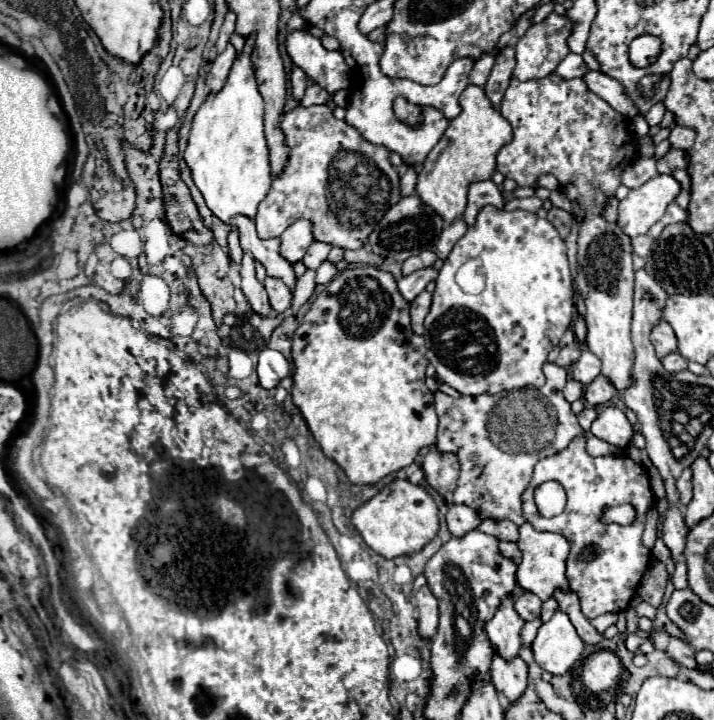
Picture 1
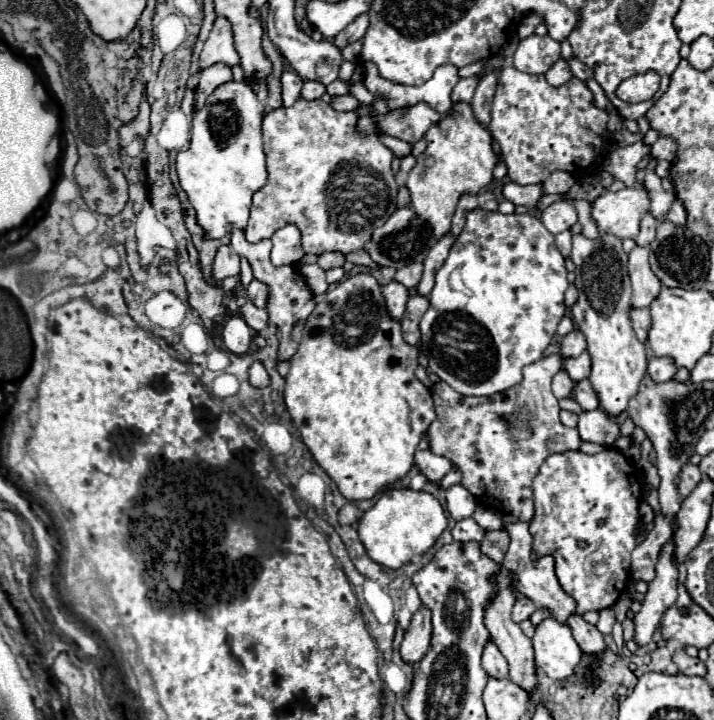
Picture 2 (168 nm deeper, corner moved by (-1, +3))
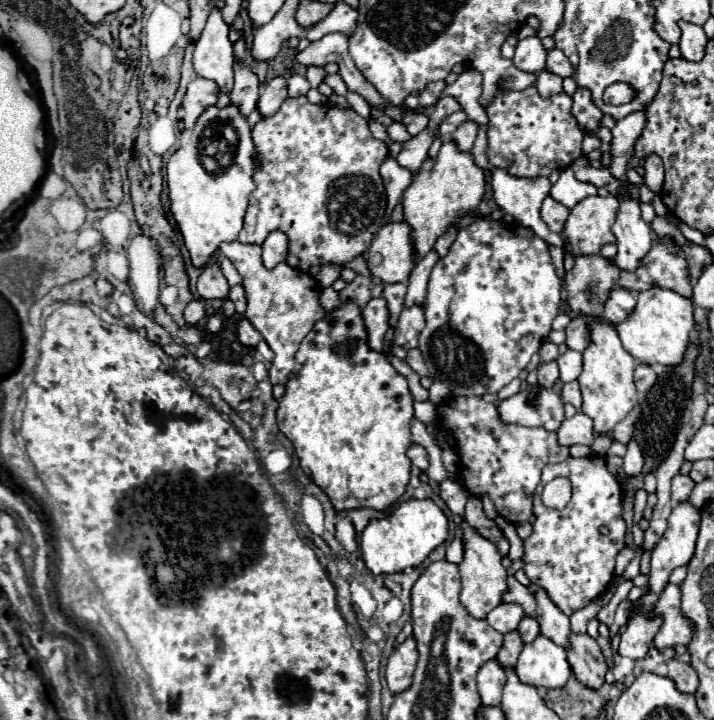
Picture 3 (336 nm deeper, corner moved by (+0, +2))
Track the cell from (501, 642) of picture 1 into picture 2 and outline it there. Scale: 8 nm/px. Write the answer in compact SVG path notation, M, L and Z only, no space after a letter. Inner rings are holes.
M488 641L484 647L482 667L490 677L508 677L508 661L494 641Z

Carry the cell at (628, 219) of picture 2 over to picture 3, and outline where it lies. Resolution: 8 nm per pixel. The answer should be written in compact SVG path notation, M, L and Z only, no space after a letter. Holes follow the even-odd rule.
M589 196L575 204L563 228L563 240L569 244L573 256L599 254L603 244L615 242L611 232L617 214L615 196Z

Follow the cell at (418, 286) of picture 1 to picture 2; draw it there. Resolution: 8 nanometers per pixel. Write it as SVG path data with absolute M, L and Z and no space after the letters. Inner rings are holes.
M396 281L382 287L382 295L386 297L386 307L390 309L392 317L402 319L402 315L406 311L408 293L410 293L410 289L406 289L402 283L396 283Z

